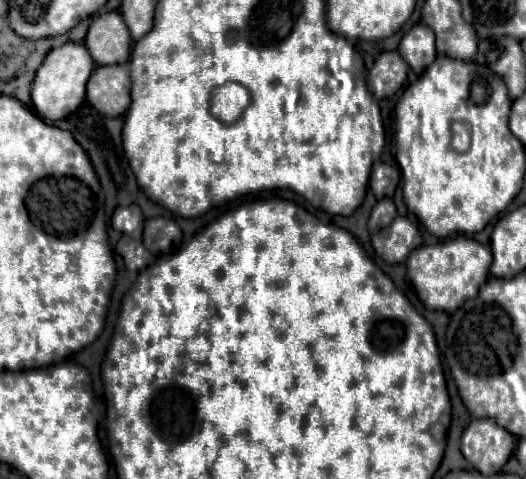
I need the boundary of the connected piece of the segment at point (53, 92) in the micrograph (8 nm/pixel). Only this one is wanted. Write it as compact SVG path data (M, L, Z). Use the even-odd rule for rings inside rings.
M65 43L63 47L49 51L35 75L31 91L33 107L37 109L37 113L51 121L59 121L71 115L85 99L85 87L93 69L95 61L91 61L91 55L87 53L87 47L83 43Z

